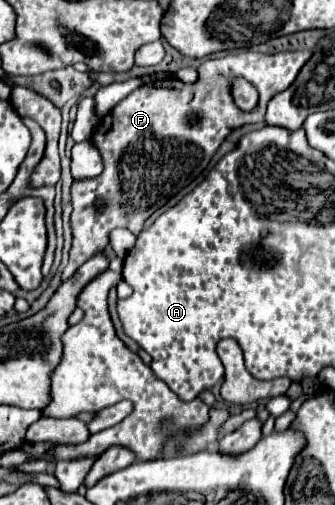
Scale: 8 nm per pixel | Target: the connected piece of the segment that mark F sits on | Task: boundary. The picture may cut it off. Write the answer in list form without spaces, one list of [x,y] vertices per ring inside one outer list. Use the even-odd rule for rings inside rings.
[[[243,51],[201,63],[199,79],[195,83],[183,83],[179,79],[173,79],[171,83],[147,83],[123,99],[109,113],[109,131],[101,131],[99,125],[93,133],[93,145],[103,157],[103,173],[91,179],[79,179],[71,185],[73,247],[63,279],[69,279],[75,269],[107,247],[111,229],[125,227],[137,235],[151,213],[163,207],[179,189],[185,189],[203,171],[203,167],[209,165],[213,153],[229,135],[229,129],[265,121],[269,99],[285,91],[295,81],[311,53],[313,51],[285,51],[265,55]],[[237,77],[247,79],[259,91],[259,103],[249,113],[231,103],[229,89],[231,81]],[[97,201],[105,203],[103,209],[97,209]]]

